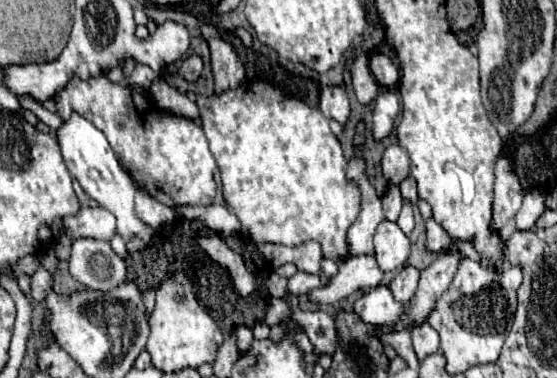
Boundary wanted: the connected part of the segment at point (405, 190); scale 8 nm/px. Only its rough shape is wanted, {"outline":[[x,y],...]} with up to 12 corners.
{"outline":[[411,176],[401,184],[403,200],[417,200],[417,184]]}

